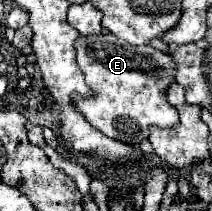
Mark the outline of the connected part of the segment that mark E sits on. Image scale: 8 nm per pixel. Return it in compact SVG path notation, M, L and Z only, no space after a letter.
M112 33L86 35L86 37L78 37L76 41L76 63L86 77L86 85L94 91L92 97L76 95L74 99L76 109L86 117L86 121L92 127L100 129L104 135L128 145L140 145L146 139L150 127L168 129L178 125L178 111L166 101L166 91L174 83L174 75L176 75L176 63L170 55L150 49L148 45L130 45L128 41L118 39Z

